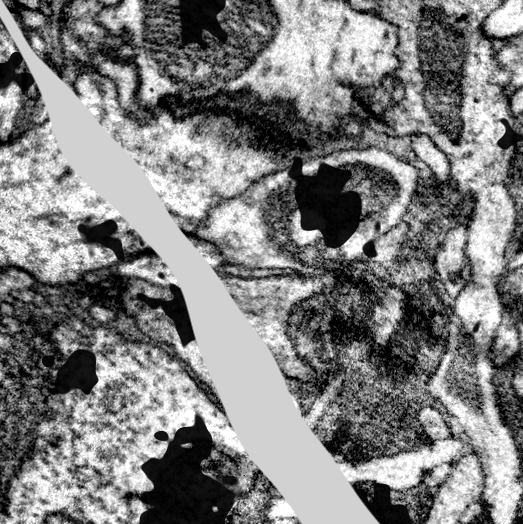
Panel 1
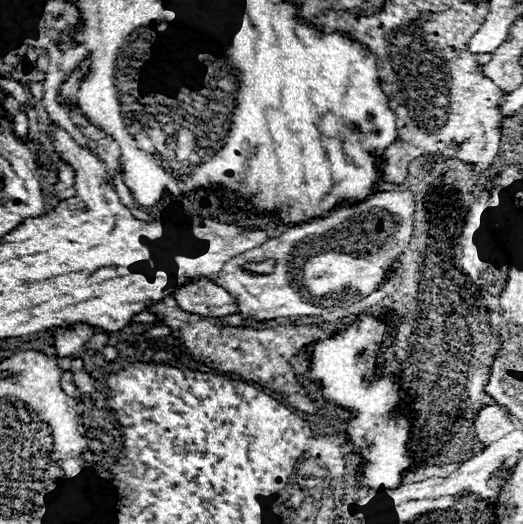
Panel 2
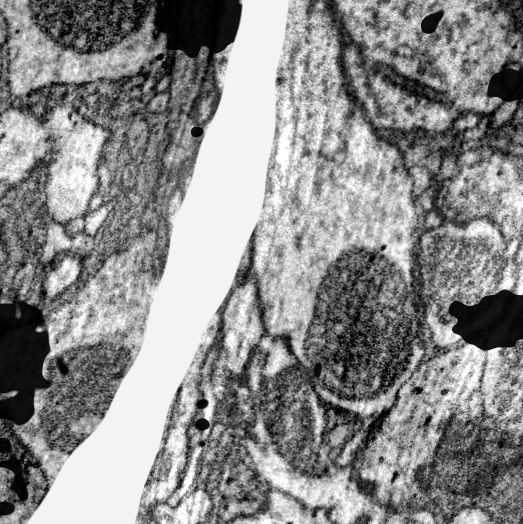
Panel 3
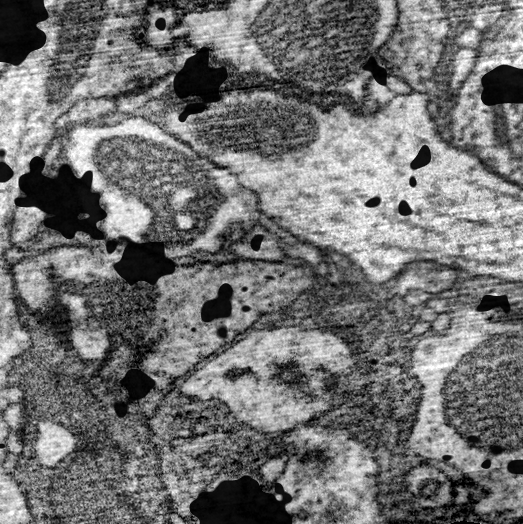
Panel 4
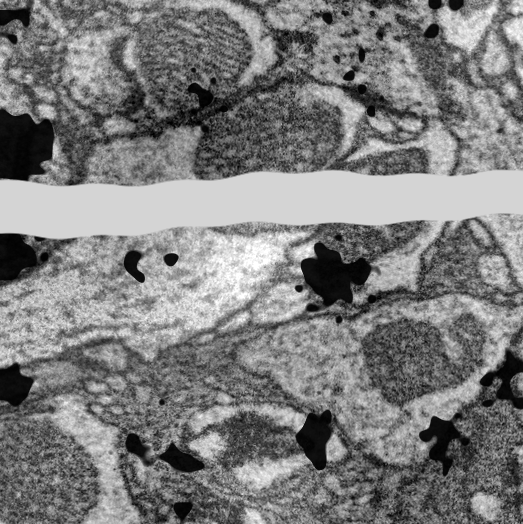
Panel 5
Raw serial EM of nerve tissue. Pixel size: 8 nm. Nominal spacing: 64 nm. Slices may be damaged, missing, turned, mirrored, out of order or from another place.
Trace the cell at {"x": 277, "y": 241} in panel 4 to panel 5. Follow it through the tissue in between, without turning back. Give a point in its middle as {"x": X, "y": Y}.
{"x": 283, "y": 302}

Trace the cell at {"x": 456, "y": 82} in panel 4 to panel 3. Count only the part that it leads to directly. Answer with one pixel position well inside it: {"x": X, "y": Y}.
{"x": 468, "y": 120}

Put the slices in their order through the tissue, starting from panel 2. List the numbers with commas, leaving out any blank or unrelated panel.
2, 1, 4, 5, 3

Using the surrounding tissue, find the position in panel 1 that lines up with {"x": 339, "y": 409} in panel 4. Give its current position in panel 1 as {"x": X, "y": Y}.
{"x": 76, "y": 424}

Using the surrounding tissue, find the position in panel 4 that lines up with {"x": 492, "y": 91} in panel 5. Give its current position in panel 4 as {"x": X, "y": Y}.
{"x": 18, "y": 70}

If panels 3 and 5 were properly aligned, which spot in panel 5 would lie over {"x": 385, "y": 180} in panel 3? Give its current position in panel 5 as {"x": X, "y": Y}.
{"x": 125, "y": 160}

